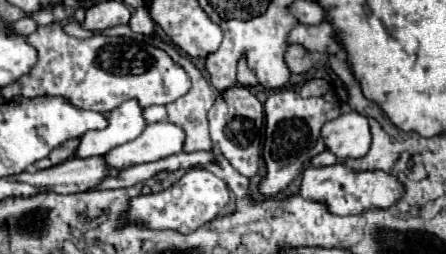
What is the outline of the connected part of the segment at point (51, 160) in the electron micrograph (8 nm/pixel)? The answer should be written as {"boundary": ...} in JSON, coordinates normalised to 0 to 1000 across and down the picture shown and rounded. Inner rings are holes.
{"boundary":[[[157,551],[157,559],[143,559],[139,575],[130,575],[130,583],[121,583],[103,622],[94,622],[94,630],[85,630],[76,654],[85,661],[85,669],[99,669],[99,661],[112,661],[112,654],[126,654],[126,646],[135,646],[135,638],[143,638],[143,630],[152,630],[166,598],[170,598],[170,583],[175,583],[175,551]]]}

